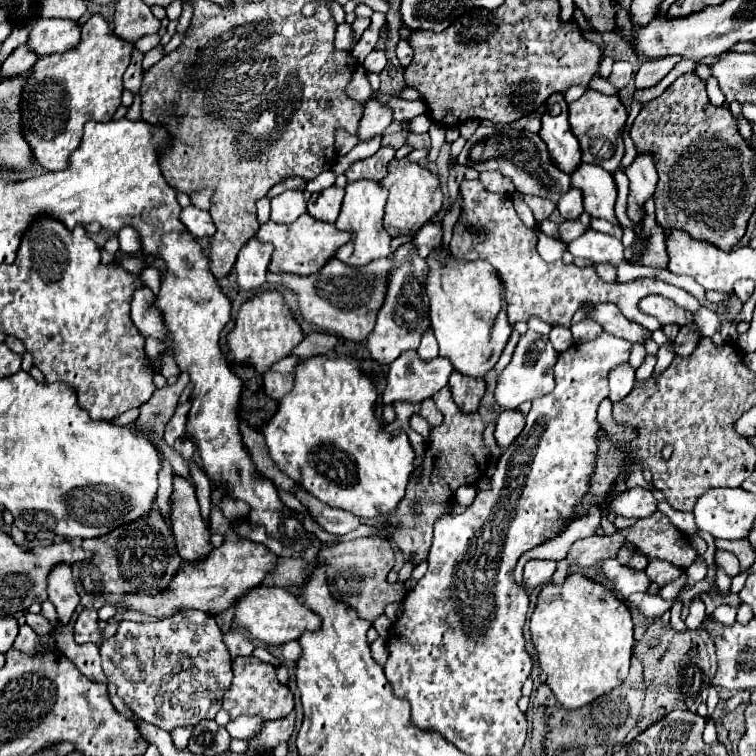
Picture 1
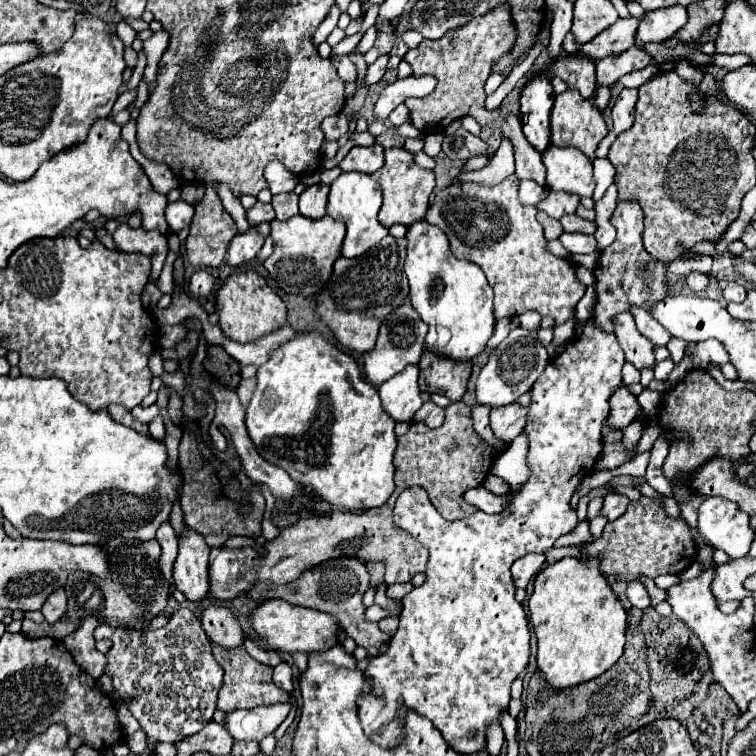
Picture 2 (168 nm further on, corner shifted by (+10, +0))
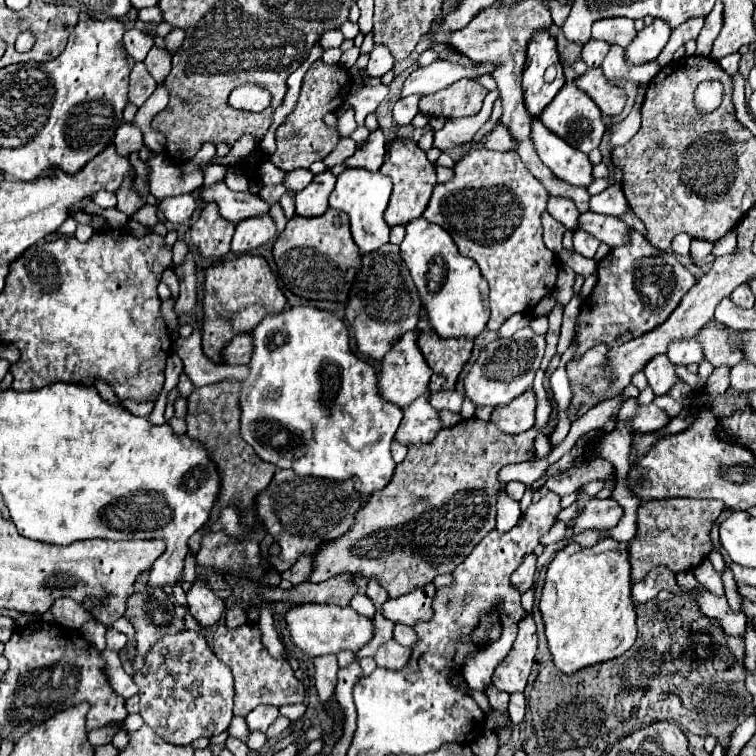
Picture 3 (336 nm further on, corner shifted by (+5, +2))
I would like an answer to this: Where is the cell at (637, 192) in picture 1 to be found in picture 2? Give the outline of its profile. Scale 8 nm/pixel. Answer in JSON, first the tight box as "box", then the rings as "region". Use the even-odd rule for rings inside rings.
{"box":[594,200,666,332],"region":[[[636,200],[632,202],[620,202],[616,204],[616,210],[610,218],[612,226],[616,228],[616,240],[602,250],[600,254],[600,268],[594,268],[596,274],[596,292],[598,300],[594,306],[594,320],[598,326],[602,326],[606,332],[612,332],[612,316],[618,312],[624,312],[628,304],[636,304],[640,308],[650,308],[654,302],[666,298],[666,264],[652,258],[642,244],[642,220],[644,212],[638,206]]]}

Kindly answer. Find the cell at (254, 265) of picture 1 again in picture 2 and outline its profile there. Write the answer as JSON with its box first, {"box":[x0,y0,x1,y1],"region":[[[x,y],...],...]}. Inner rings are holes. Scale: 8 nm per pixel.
{"box":[226,230,264,268],"region":[[[250,230],[246,234],[238,234],[230,242],[230,248],[228,248],[228,256],[226,256],[228,266],[232,266],[232,268],[244,266],[244,262],[250,262],[252,258],[256,258],[262,244],[264,244],[264,238],[254,230]]]}

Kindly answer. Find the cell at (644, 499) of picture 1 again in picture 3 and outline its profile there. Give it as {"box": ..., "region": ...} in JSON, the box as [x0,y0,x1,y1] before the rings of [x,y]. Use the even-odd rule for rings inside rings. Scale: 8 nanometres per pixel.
{"box":[571,498,623,536],"region":[[[591,498],[577,514],[577,518],[571,524],[573,536],[585,532],[585,530],[609,530],[617,526],[619,518],[623,516],[621,506],[609,498],[609,500],[599,500]]]}

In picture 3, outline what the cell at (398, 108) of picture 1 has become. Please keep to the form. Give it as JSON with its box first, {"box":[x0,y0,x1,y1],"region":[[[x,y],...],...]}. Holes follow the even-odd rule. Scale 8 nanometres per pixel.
{"box":[393,96,421,126],"region":[[[405,96],[405,98],[401,98],[393,108],[393,120],[397,124],[401,124],[401,126],[411,124],[415,114],[419,112],[419,100],[421,100],[421,96]]]}

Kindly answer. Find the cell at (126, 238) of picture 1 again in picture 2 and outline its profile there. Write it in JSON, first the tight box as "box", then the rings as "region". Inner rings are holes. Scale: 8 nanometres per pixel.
{"box":[114,222,168,283],"region":[[[122,222],[114,232],[114,244],[122,252],[142,252],[150,256],[152,269],[149,281],[157,283],[168,254],[168,240],[164,234],[160,234],[158,230],[152,232],[146,232],[142,228],[136,230],[130,228],[126,222]]]}

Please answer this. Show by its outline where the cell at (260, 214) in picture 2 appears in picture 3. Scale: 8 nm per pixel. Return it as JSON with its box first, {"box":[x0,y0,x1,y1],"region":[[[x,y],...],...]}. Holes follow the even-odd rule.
{"box":[199,182,269,224],"region":[[[215,182],[213,186],[203,186],[199,190],[199,200],[201,200],[201,210],[215,202],[217,208],[221,210],[221,216],[233,224],[259,216],[269,212],[269,204],[265,204],[259,196],[251,192],[233,192],[225,186],[225,182]]]}

